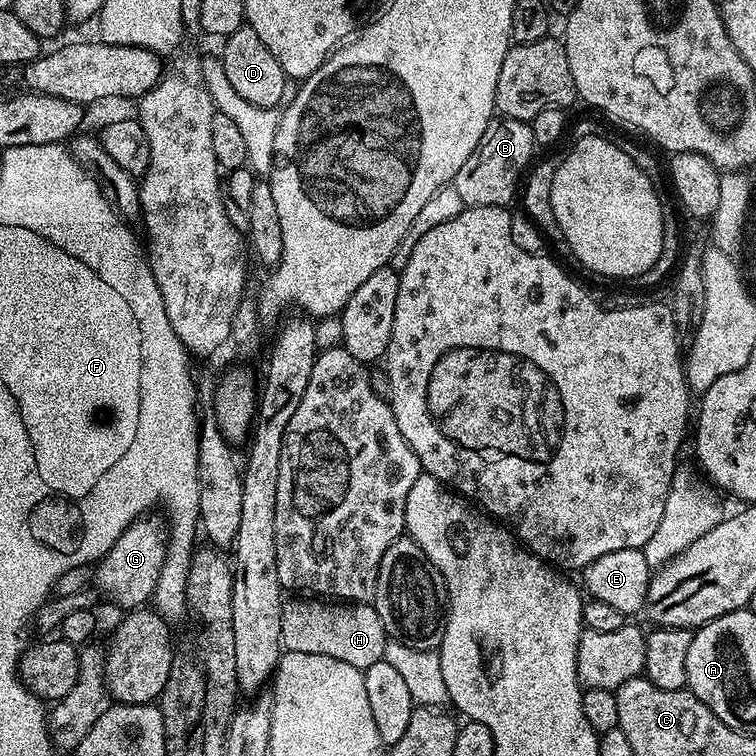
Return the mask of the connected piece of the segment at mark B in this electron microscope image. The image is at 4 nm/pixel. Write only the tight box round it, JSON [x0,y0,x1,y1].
[454,116,537,208]

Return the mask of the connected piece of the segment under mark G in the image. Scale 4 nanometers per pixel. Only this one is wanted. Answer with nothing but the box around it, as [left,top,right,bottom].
[94,514,168,610]

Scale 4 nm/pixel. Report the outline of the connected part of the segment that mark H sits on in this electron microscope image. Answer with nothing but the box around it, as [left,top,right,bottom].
[281,598,390,669]

